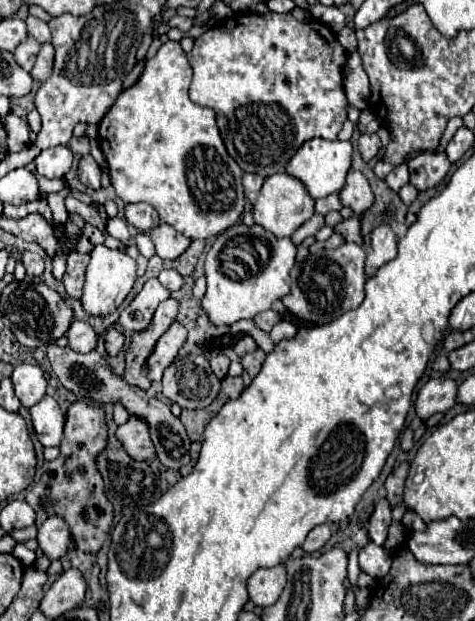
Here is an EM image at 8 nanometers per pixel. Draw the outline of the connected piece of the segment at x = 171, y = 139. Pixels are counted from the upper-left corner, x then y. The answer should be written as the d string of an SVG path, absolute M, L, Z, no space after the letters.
M168 40L152 60L146 60L138 82L120 92L114 106L98 126L98 144L106 152L110 182L124 202L146 202L156 208L160 220L174 226L190 240L212 238L236 224L244 210L242 168L230 158L216 126L216 112L194 104L188 98L192 68L180 42Z

